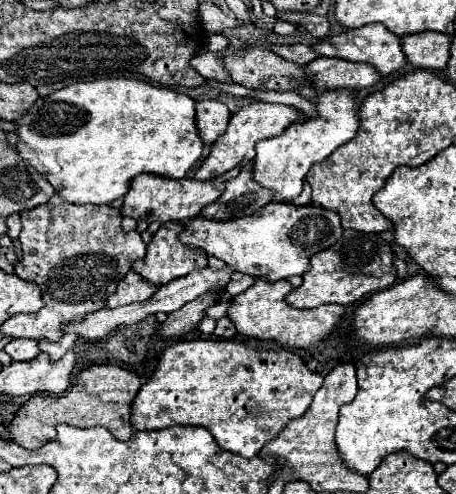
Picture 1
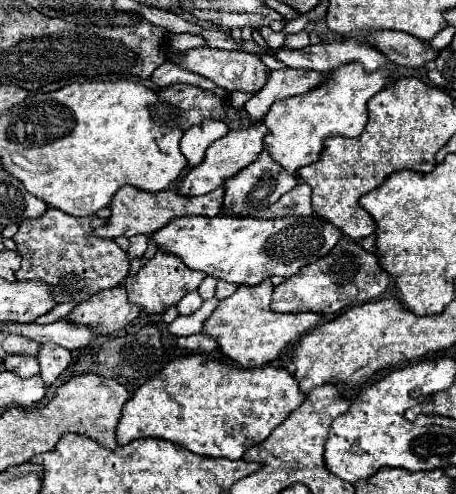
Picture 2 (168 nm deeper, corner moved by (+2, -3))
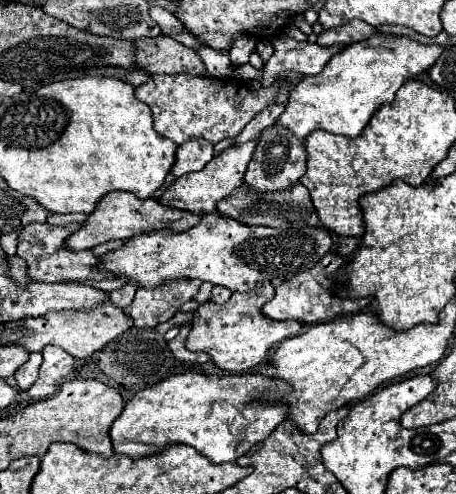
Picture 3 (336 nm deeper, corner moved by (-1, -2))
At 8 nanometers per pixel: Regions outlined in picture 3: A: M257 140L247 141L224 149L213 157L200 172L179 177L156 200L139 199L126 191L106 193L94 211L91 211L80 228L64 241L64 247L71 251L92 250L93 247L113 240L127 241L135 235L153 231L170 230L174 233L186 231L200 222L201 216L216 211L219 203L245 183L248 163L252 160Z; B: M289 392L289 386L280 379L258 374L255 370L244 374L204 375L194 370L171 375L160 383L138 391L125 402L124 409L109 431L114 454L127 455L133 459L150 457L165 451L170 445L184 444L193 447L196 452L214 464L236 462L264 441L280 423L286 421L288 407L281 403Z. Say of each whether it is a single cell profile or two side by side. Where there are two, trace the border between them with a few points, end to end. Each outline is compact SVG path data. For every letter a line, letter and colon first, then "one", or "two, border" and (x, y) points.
A: two, border (156, 200), (170, 207), (201, 215)
B: one

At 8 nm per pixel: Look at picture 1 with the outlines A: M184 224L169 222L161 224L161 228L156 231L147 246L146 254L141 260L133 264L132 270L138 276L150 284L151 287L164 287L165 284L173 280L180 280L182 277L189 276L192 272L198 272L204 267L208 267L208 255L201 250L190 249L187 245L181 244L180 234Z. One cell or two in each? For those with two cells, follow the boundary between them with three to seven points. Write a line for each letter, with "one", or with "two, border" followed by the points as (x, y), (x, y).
A: one

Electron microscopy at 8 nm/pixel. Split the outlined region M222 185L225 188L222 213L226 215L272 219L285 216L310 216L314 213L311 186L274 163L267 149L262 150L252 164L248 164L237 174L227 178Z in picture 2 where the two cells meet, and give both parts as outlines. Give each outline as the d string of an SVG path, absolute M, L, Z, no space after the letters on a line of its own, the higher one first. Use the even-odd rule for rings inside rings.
M264 149L252 164L239 170L237 174L230 176L222 184L225 188L222 213L233 217L244 217L255 211L266 210L271 204L275 204L283 194L297 186L298 181L298 177L274 163L267 153L267 149Z
M298 181L297 186L283 194L275 204L266 210L252 212L247 215L254 218L281 218L285 216L310 216L312 210L312 188Z

